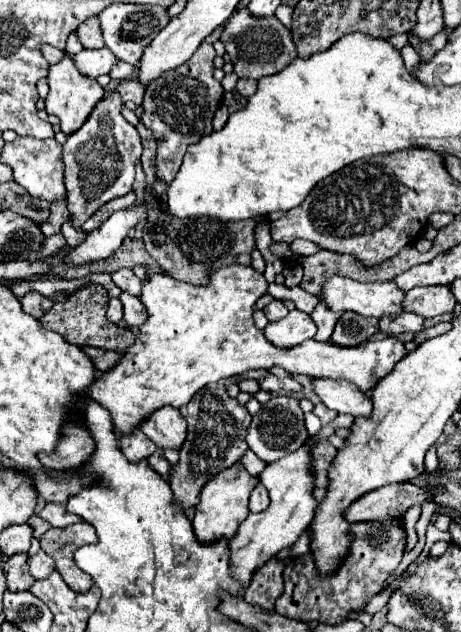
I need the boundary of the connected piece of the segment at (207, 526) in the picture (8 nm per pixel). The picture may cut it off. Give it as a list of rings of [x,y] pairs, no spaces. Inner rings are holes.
[[[240,464],[228,468],[228,472],[220,472],[220,476],[212,478],[200,492],[200,504],[196,506],[196,514],[192,518],[192,528],[196,540],[202,544],[212,544],[220,538],[232,538],[240,522],[250,514],[248,512],[248,498],[252,488],[258,486],[258,478],[250,476]]]

